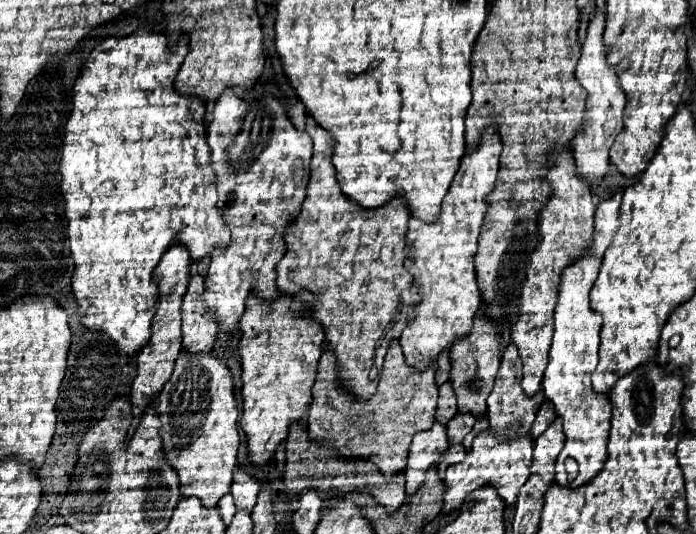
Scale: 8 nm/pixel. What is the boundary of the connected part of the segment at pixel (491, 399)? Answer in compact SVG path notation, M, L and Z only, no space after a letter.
M511 341L505 349L503 349L503 357L501 357L501 367L493 385L493 391L487 397L487 419L489 425L501 433L503 437L517 437L521 433L527 433L535 421L535 413L539 409L539 405L543 403L543 391L535 393L535 395L527 395L523 393L521 387L521 357L517 351L517 345Z

